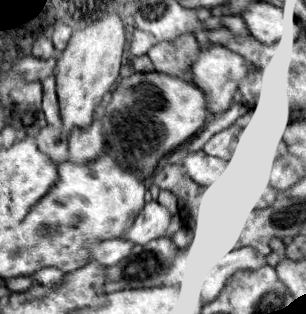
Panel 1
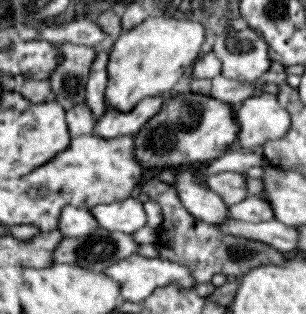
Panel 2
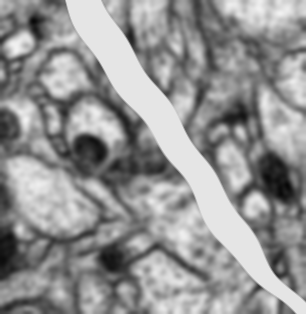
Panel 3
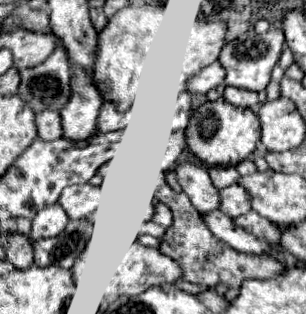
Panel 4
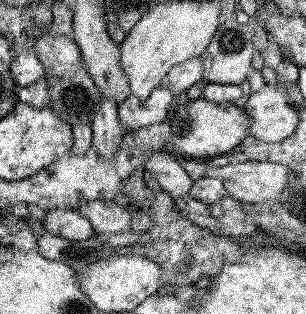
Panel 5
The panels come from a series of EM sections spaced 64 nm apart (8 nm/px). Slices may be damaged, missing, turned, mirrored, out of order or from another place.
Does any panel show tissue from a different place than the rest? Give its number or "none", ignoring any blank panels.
none

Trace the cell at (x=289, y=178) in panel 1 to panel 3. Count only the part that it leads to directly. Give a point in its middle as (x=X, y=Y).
(x=176, y=42)

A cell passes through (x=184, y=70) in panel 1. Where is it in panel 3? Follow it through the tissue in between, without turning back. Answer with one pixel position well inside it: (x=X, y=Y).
(x=53, y=115)

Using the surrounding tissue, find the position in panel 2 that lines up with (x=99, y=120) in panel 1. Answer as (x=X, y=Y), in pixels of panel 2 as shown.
(x=138, y=116)

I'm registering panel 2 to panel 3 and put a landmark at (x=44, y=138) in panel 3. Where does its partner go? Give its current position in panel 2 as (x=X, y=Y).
(x=211, y=72)

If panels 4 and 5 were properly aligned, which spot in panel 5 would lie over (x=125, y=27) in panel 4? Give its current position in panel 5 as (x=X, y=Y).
(x=143, y=37)

